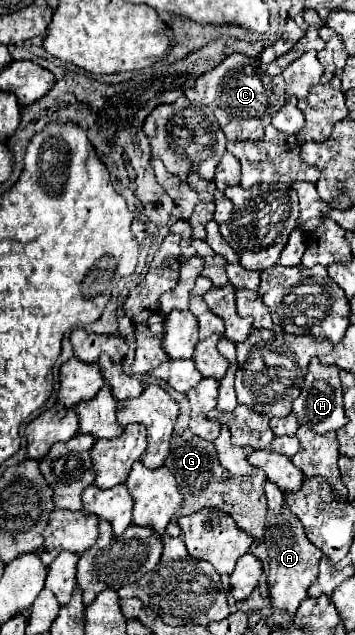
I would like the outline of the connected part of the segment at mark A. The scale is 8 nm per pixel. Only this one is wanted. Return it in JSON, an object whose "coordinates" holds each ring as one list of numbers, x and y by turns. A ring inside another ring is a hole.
{"coordinates":[[265,483,265,497,267,497,267,523,265,523,265,547,269,553,269,575,267,575,267,585,269,585,269,601,273,611,287,615,289,619,295,617,297,607,303,599,307,599,307,587,315,581,317,575,317,565,321,561,321,551,309,543,305,537,303,525,291,511,287,511,287,503,283,503,285,495,279,487,273,483]]}

